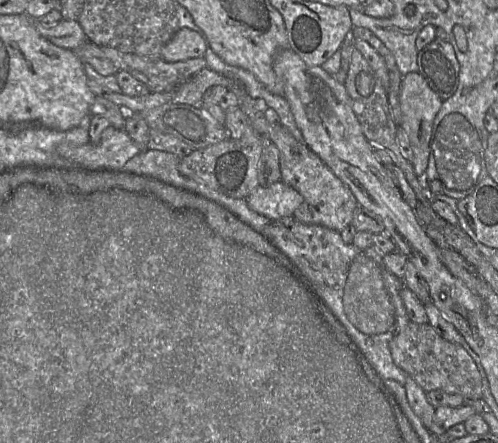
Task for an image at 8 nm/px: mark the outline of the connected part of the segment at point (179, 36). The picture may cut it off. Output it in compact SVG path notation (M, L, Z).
M179 28L160 51L160 57L166 62L179 62L204 57L206 44L203 37L189 28Z

